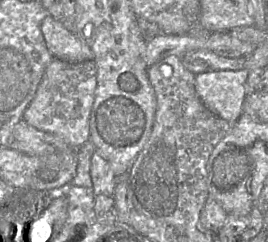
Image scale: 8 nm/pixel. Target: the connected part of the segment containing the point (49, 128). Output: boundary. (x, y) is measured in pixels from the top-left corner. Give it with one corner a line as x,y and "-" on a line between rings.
54,58
45,69
22,119
35,129
58,136
71,147
78,148
90,139
89,120
96,87
97,68
93,60
69,63

